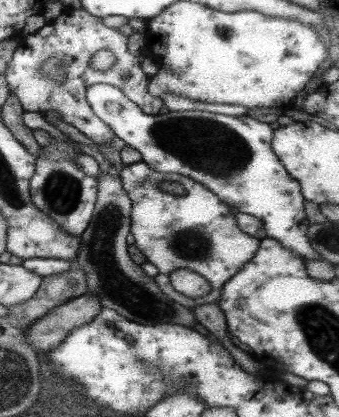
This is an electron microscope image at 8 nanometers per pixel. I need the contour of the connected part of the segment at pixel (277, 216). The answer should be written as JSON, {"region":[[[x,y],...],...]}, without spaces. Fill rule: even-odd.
{"region":[[[94,84],[85,93],[93,114],[102,120],[112,133],[127,147],[140,153],[141,161],[152,171],[174,173],[188,177],[203,185],[228,207],[236,207],[240,213],[251,215],[262,223],[266,238],[276,239],[285,248],[295,251],[302,259],[320,260],[321,257],[310,247],[305,229],[310,225],[304,215],[299,183],[292,179],[271,149],[274,129],[266,123],[250,117],[226,117],[208,111],[173,111],[167,114],[146,115],[119,89],[108,84]]]}

